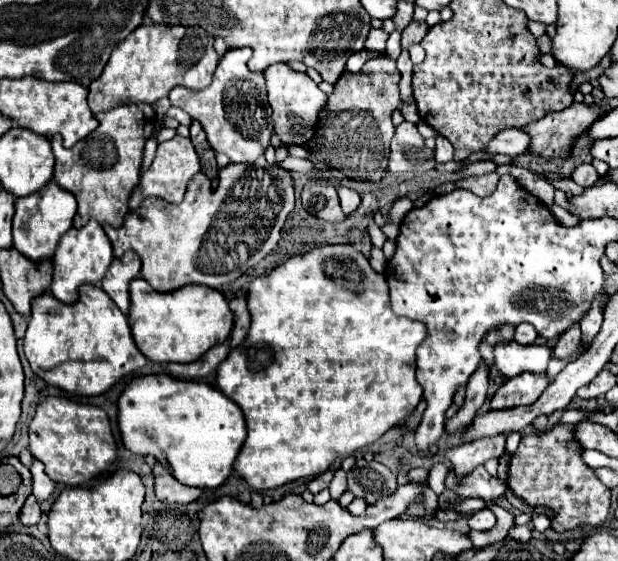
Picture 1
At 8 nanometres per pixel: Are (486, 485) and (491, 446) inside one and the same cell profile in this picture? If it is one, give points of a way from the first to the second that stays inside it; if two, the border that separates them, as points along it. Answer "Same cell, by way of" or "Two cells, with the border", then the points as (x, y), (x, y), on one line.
Two cells, with the border (451, 470), (457, 477), (462, 477), (470, 475), (477, 467), (483, 466)

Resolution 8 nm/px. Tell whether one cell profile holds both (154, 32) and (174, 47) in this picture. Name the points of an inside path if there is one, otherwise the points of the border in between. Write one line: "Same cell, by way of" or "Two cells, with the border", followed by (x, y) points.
Same cell, by way of (157, 47)

